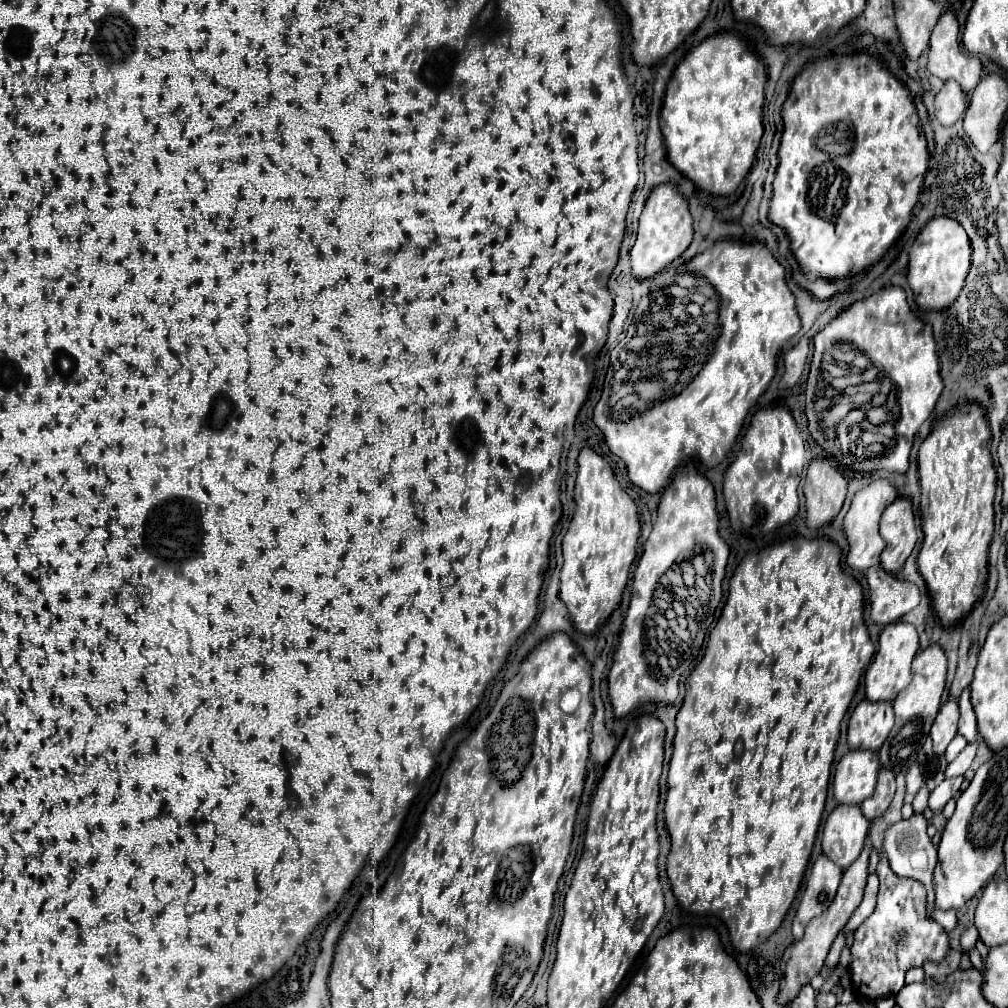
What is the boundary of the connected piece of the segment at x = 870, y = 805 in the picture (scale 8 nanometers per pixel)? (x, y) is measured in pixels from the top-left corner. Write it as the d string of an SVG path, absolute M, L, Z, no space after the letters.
M881 769L879 771L879 785L875 787L875 793L867 801L861 803L863 815L869 821L881 817L885 813L885 809L889 807L893 793L895 793L895 775L889 769Z

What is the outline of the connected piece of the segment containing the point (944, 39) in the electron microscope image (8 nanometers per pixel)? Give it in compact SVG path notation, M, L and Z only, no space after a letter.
M947 9L931 35L929 43L929 71L947 81L955 79L965 91L973 91L983 75L979 57L967 53L959 41L959 23L951 9Z

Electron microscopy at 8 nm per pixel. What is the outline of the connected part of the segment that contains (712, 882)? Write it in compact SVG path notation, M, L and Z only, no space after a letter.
M797 535L773 543L757 553L747 553L741 559L729 581L729 595L721 617L709 633L703 659L685 681L687 693L683 699L683 707L677 713L677 733L673 741L673 757L667 775L669 791L665 801L665 825L671 835L667 875L673 885L673 893L685 911L719 915L731 933L733 947L739 951L749 951L755 945L763 943L781 925L797 895L823 815L839 727L851 705L859 679L873 659L873 653L875 647L863 621L863 587L841 569L841 547L837 543Z

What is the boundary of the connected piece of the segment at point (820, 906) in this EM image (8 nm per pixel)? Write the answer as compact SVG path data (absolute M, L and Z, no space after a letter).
M821 855L813 863L811 873L809 873L807 883L805 883L801 903L797 907L797 915L793 919L793 937L795 937L795 941L799 941L803 937L807 923L813 917L821 915L829 907L829 903L833 901L835 891L841 883L841 873L843 871L825 855Z

